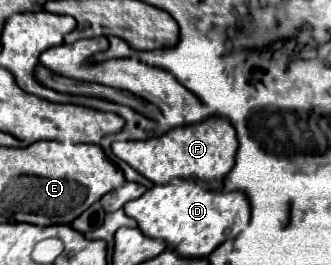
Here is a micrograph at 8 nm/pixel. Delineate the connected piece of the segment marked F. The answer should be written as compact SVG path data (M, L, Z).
M209 117L203 123L191 123L183 127L175 127L161 137L147 141L115 141L113 153L129 163L135 171L145 175L157 185L165 185L171 177L191 179L203 185L211 185L213 189L221 189L223 177L231 171L235 163L237 139L235 129L225 117Z

